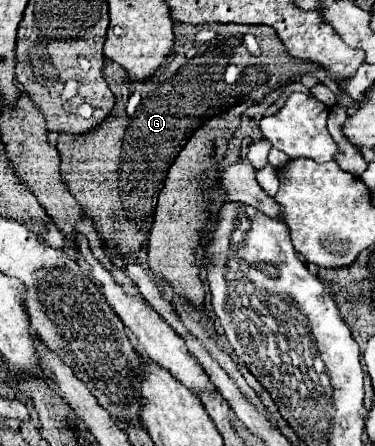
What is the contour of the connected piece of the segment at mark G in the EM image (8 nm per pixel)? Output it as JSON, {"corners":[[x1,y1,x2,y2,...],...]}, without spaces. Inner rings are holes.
{"corners":[[176,23,174,25,174,35,176,43,166,59,166,63,160,67,156,77,132,85,132,93,140,93,140,105,136,107,134,113,122,111,122,101,118,109,118,101,108,115,108,119,102,123,102,127,96,127,84,135,66,135,60,133,58,137,58,153,62,159,60,173,66,185,70,187,70,193,76,197,80,203,84,215,92,217,96,231,108,251,112,255,122,255,122,257,134,257,148,241,148,233,152,229,154,221,154,209,158,201,158,193,162,189,162,181,166,179,168,167,172,165,172,159,180,153,184,147,188,135,204,123,204,119,210,119,210,115,216,115,220,111,226,111,228,107,240,103,240,101,260,101,264,95,268,95,276,83,290,83,298,81,302,75,312,73,320,69,320,65,314,65,310,61,302,61,296,57,290,57,284,43,278,39,276,31,268,25,220,25,216,27,216,39,208,43,196,43,196,35,204,31,206,27,202,25,188,25,188,23],[246,33,252,33,258,41,258,55,252,55,248,47,244,45,242,37],[234,63,234,85,226,83,224,73,226,69]]}

